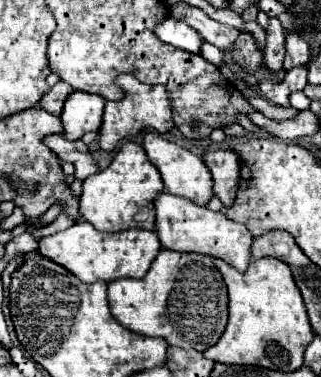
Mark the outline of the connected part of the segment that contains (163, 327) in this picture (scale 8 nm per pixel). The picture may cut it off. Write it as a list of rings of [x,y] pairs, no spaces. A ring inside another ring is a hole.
[[[159,251],[141,279],[115,279],[107,283],[107,299],[113,317],[127,329],[163,337],[169,345],[205,351],[215,345],[227,325],[227,287],[211,257],[199,253]]]

